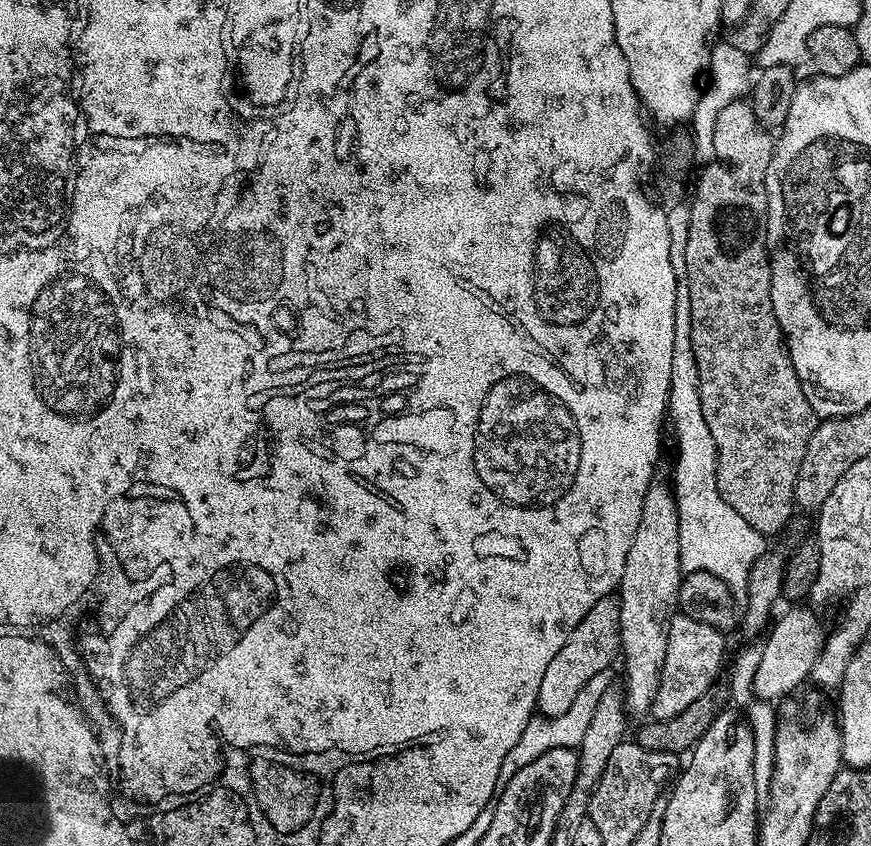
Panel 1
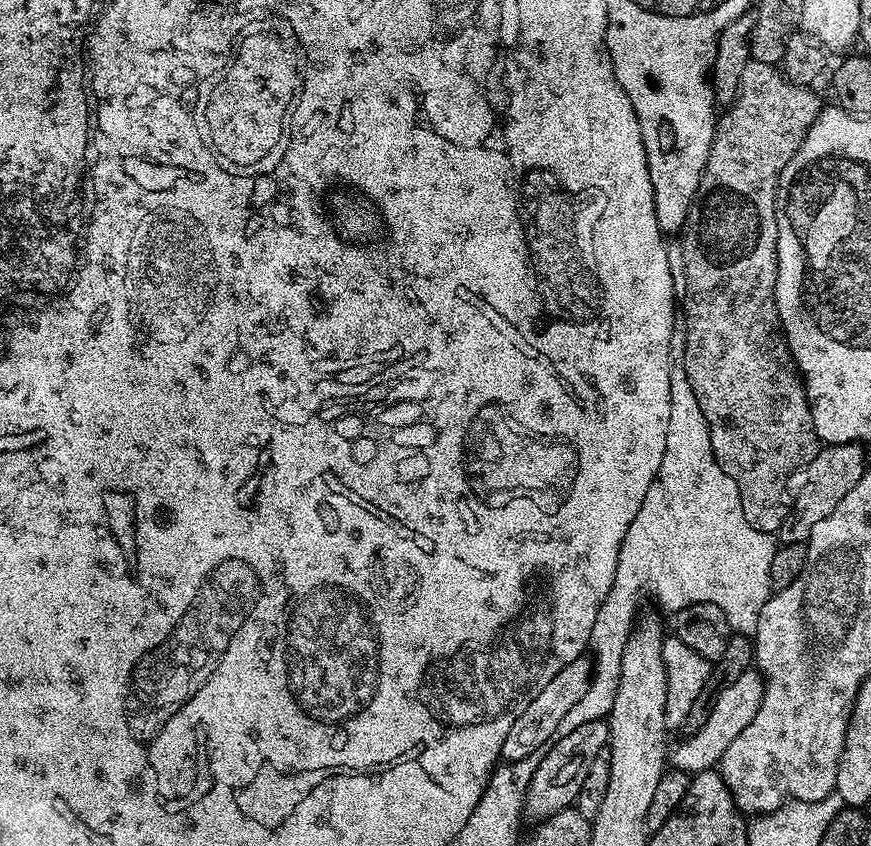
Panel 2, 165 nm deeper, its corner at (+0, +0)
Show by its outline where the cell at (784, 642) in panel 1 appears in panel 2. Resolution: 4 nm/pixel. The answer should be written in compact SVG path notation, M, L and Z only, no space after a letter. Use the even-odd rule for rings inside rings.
M749 670L734 678L734 682L730 682L730 686L726 686L726 690L718 694L710 710L710 718L702 722L697 732L685 735L683 737L685 740L673 752L671 749L671 767L675 771L689 774L715 769L720 763L722 754L726 754L726 750L730 747L730 742L734 742L734 738L738 738L738 734L742 734L742 730L746 730L746 726L754 722L754 714L758 712L758 706L762 706L763 693L764 677L759 671Z

